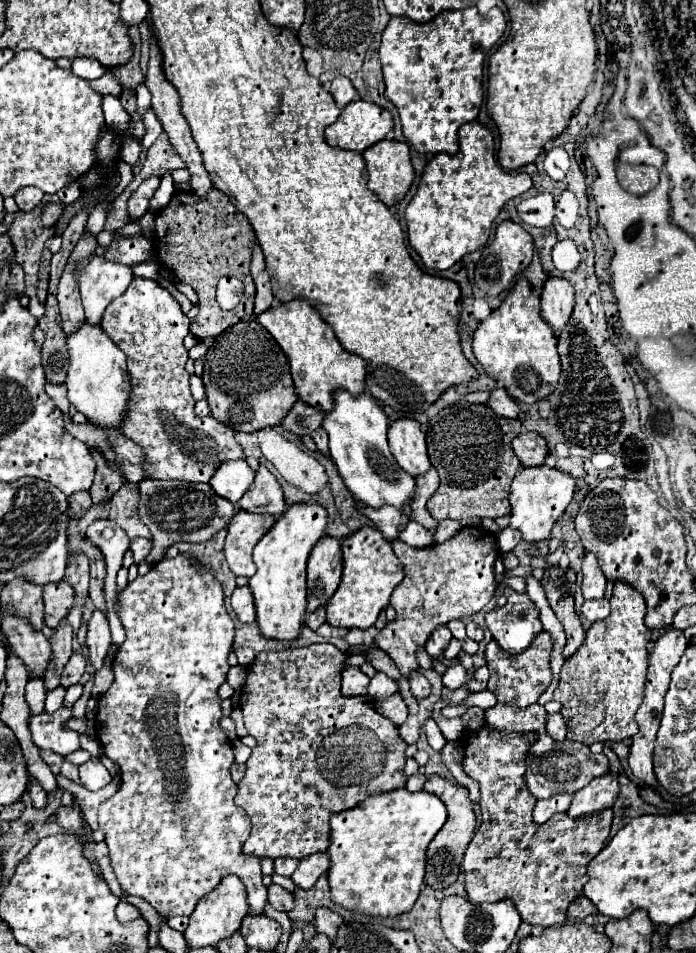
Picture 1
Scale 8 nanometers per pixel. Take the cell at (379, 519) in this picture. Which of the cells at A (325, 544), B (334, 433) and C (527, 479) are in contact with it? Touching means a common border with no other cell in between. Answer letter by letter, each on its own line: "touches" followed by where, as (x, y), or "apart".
A: apart
B: touches (378, 507)
C: apart

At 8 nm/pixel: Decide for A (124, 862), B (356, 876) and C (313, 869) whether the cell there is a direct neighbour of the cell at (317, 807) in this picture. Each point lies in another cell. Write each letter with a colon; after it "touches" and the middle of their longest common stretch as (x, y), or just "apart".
A: touches (250, 825)
B: touches (354, 807)
C: touches (313, 853)

